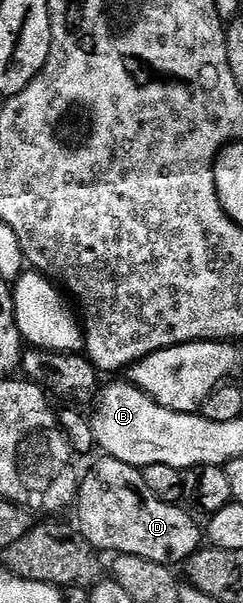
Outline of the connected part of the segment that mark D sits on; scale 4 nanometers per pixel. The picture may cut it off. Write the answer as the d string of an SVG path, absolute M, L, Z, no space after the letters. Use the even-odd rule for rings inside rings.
M102 456L101 461L97 461L89 469L89 474L80 478L77 486L77 509L76 528L91 543L93 548L105 555L139 555L139 559L151 559L151 563L163 563L172 566L174 560L184 558L202 546L203 531L197 527L194 519L184 510L181 505L163 503L163 499L155 499L143 483L141 469L135 465L128 465L114 457Z

